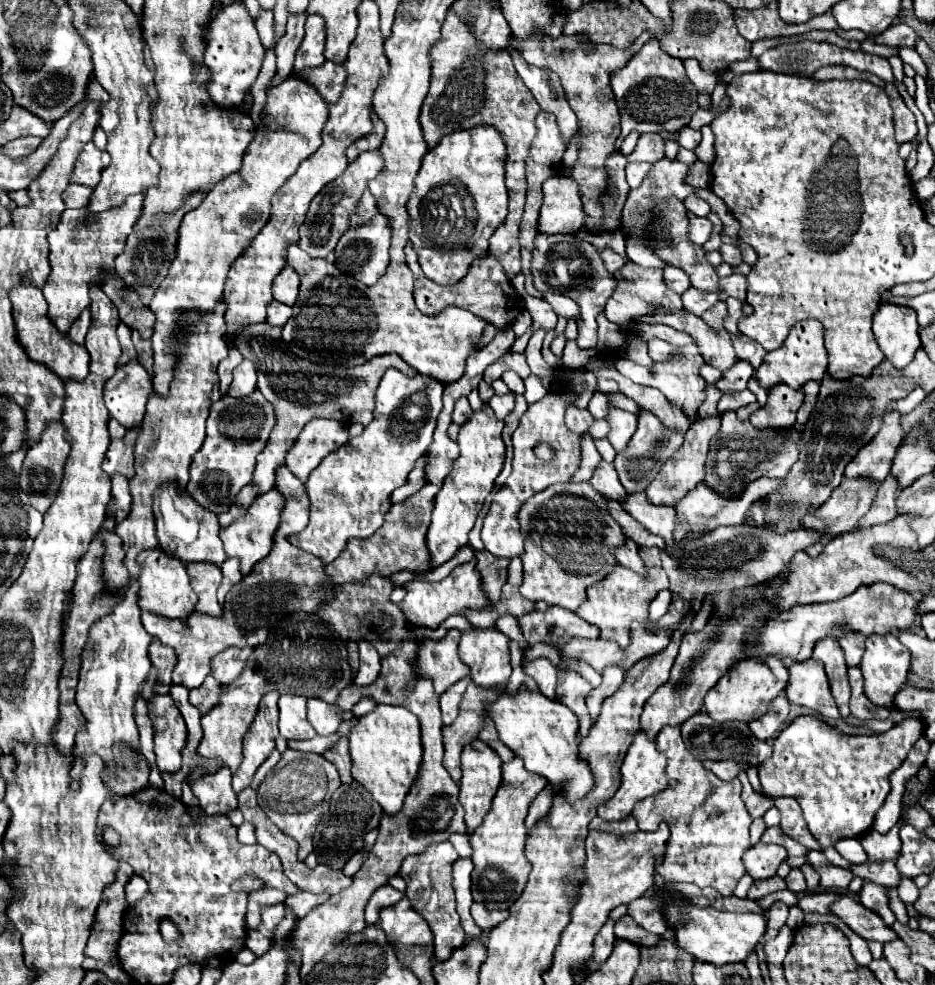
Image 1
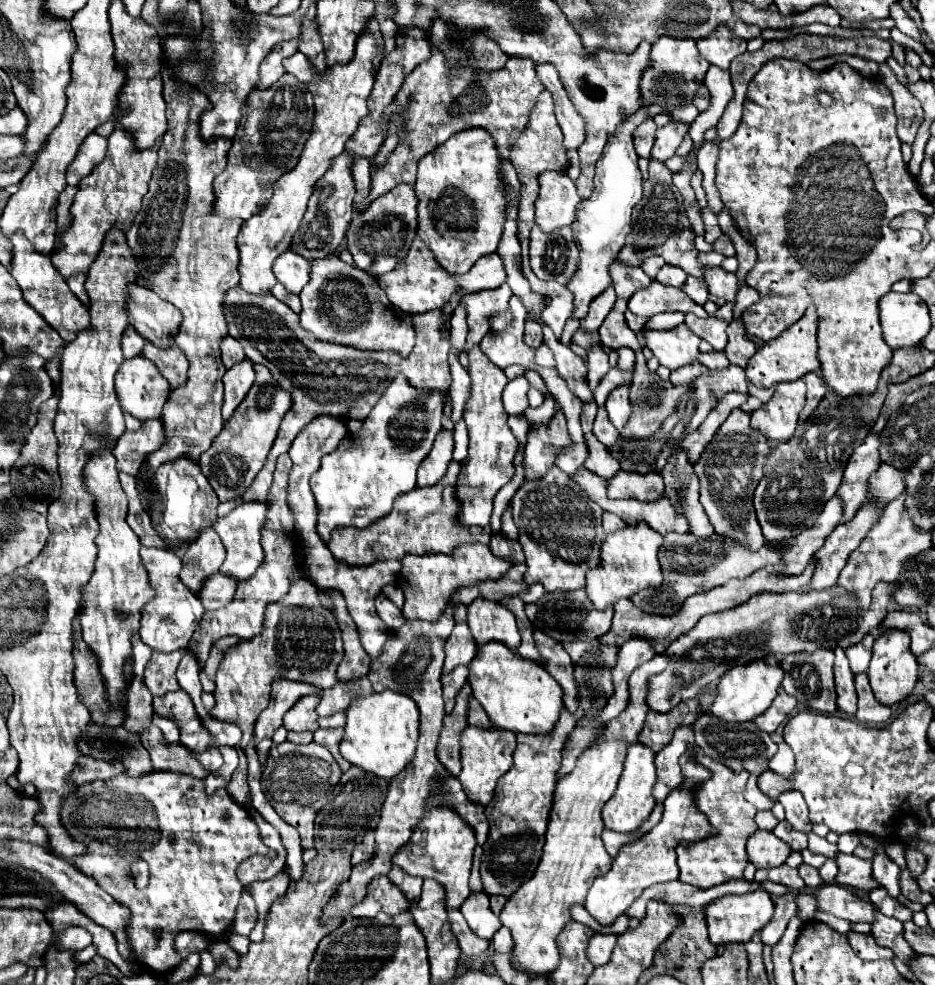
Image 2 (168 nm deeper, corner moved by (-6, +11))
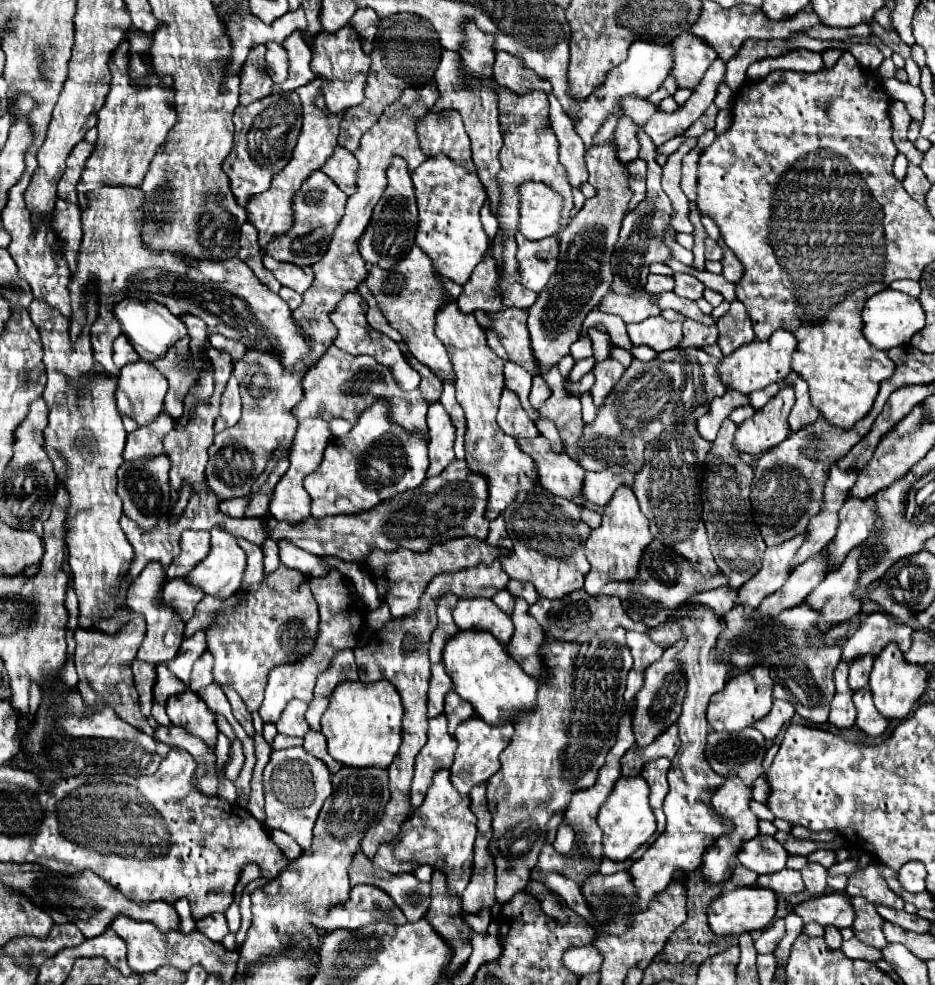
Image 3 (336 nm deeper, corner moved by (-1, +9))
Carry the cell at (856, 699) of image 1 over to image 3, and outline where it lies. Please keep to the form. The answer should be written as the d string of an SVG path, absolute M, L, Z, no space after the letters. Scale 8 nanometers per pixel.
M857 689L853 691L853 701L857 707L857 721L855 725L865 731L867 735L883 735L887 729L887 719L881 717L881 713L877 713L873 701L871 701L871 693L869 689Z

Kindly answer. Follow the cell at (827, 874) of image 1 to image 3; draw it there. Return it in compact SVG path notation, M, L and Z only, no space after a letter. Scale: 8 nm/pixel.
M869 863L865 869L861 871L853 871L847 877L847 887L845 893L849 897L865 897L869 903L879 903L879 905L887 905L891 909L903 909L903 899L899 895L895 895L889 887L887 881L881 875L881 865L879 863Z

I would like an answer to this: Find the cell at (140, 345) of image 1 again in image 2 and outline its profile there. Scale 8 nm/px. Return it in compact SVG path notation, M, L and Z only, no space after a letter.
M150 345L150 351L144 351L144 357L150 359L158 369L160 373L168 379L168 383L172 387L178 387L178 383L182 383L182 379L186 379L186 357L182 355L182 351L178 351L178 347L170 347L170 351L162 351L162 349L156 349L154 345Z

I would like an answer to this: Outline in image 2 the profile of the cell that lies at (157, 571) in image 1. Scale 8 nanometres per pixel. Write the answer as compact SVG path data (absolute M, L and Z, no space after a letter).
M142 547L140 557L142 557L144 567L148 569L150 585L154 587L154 597L142 609L140 637L154 651L170 653L170 651L186 649L194 629L198 627L198 623L204 615L204 607L202 607L200 599L178 579L178 571L182 569L182 561L174 551L154 549L154 547Z

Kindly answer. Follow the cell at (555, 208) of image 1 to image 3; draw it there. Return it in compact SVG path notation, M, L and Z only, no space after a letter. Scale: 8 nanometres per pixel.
M527 181L521 193L519 231L529 239L543 239L561 231L563 197L545 183Z

